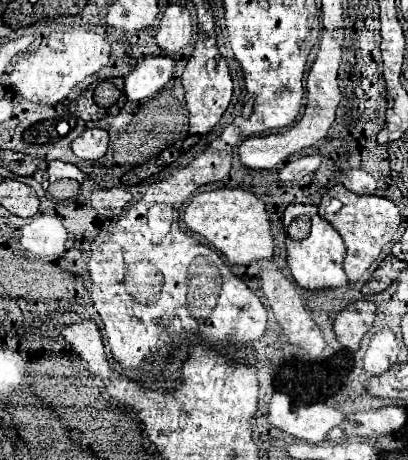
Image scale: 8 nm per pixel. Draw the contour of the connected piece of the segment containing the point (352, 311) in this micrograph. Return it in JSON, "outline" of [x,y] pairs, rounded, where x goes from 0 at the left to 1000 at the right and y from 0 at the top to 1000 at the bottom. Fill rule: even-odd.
{"outline":[[[909,652],[855,661],[816,700],[816,722],[836,743],[836,752],[860,765],[880,761],[880,748],[914,709],[919,687],[924,687],[924,661]]]}

